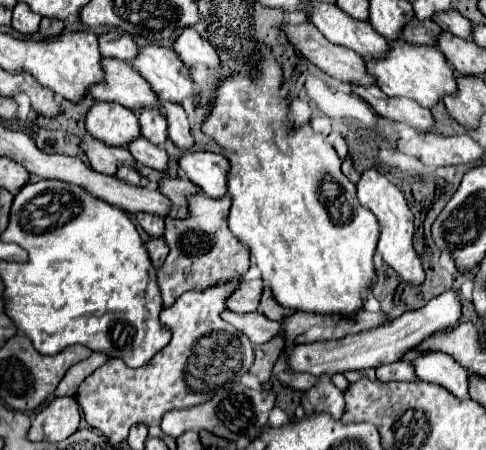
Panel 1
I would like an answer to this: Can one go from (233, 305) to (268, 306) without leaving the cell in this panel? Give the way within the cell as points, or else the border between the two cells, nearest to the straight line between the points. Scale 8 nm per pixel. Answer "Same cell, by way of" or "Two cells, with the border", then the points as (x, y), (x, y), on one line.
Two cells, with the border (257, 310), (261, 299), (261, 294), (263, 293), (264, 283)

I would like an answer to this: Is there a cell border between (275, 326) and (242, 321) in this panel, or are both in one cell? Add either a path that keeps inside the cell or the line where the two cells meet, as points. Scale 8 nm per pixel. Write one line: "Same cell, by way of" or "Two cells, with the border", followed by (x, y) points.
Same cell, by way of (259, 323)

